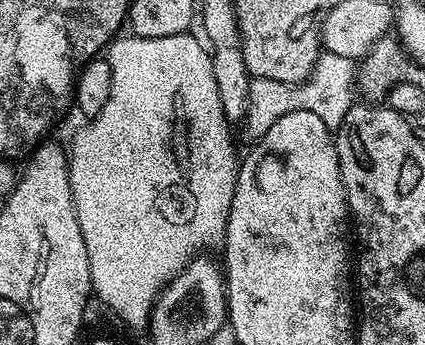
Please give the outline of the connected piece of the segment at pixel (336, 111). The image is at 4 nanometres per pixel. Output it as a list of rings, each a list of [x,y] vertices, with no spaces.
[[[322,51],[319,52],[318,62],[314,64],[311,77],[307,81],[300,82],[299,85],[289,85],[263,77],[253,78],[248,91],[246,119],[241,122],[240,129],[250,136],[251,142],[259,141],[268,131],[268,127],[272,127],[272,123],[294,111],[312,111],[312,115],[320,115],[320,119],[324,119],[326,125],[337,127],[355,103],[355,62],[344,59],[344,55],[332,55]]]

